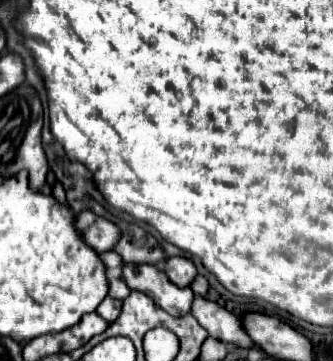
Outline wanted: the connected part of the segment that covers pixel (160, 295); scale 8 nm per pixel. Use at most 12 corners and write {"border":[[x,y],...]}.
{"border":[[126,264],[132,290],[152,298],[170,316],[192,312],[194,292],[170,284],[150,264]]}

